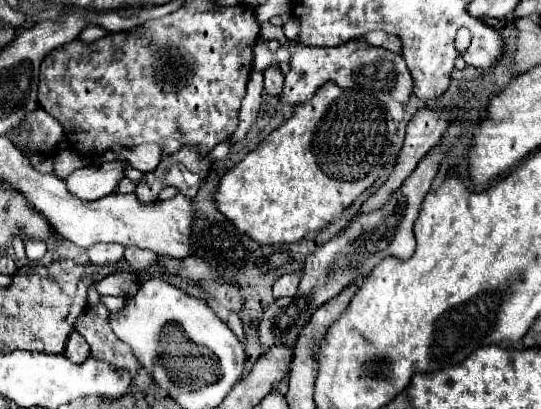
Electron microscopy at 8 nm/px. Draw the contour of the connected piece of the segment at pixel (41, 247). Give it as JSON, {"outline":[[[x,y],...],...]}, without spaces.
{"outline":[[[28,241],[26,243],[26,257],[30,261],[40,261],[44,257],[44,253],[46,253],[46,243],[42,243],[42,241]]]}

